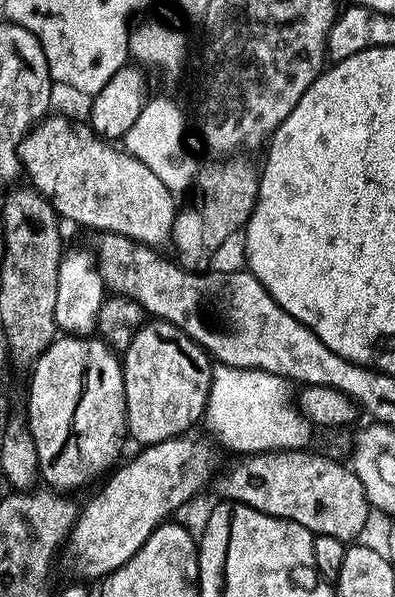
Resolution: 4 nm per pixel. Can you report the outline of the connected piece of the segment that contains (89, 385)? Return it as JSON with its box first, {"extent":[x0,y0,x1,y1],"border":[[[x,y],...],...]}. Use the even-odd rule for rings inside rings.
{"extent":[43,350,128,491],"border":[[[113,350],[96,353],[96,357],[92,357],[92,365],[88,365],[88,375],[82,379],[82,386],[84,390],[80,389],[75,398],[76,410],[73,412],[69,438],[61,453],[54,459],[56,465],[48,469],[48,478],[43,481],[52,491],[80,489],[83,485],[90,484],[95,477],[103,478],[121,460],[120,448],[126,442],[128,431],[121,358]]]}

